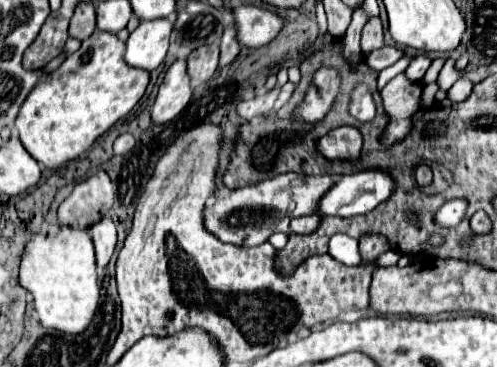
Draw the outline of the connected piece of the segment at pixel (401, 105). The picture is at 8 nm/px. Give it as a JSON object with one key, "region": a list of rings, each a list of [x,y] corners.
{"region":[[[397,75],[395,79],[391,79],[383,91],[383,107],[385,113],[391,117],[383,137],[382,143],[391,145],[402,141],[411,129],[411,115],[419,109],[419,97],[421,97],[423,85],[419,83],[411,83],[409,79],[405,79],[405,75]]]}

